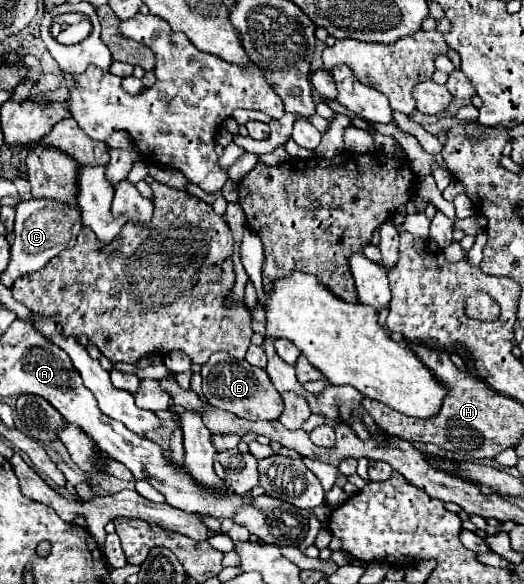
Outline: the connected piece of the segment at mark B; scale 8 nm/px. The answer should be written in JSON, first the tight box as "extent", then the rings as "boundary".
{"extent":[201,353,283,421],"boundary":[[[213,353],[209,361],[203,365],[201,377],[203,377],[203,395],[207,397],[207,401],[241,419],[271,421],[271,419],[279,419],[279,415],[283,413],[281,393],[271,383],[267,371],[259,367],[251,367],[251,363],[247,363],[245,359],[239,361],[227,353]]]}

